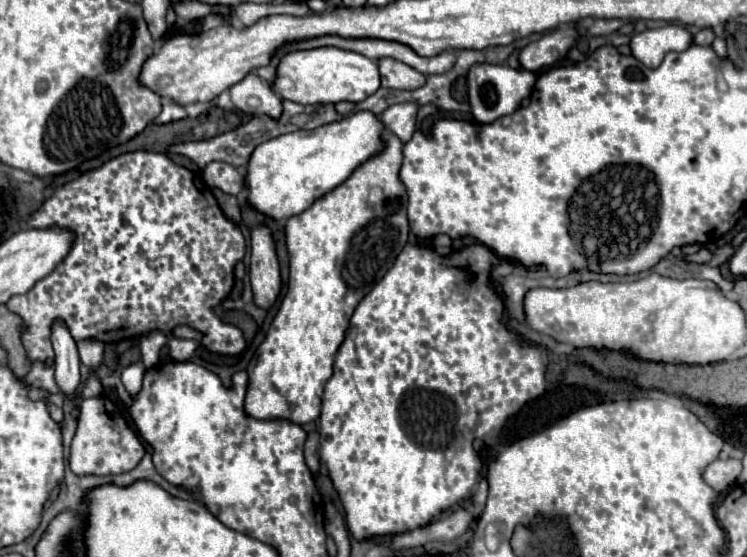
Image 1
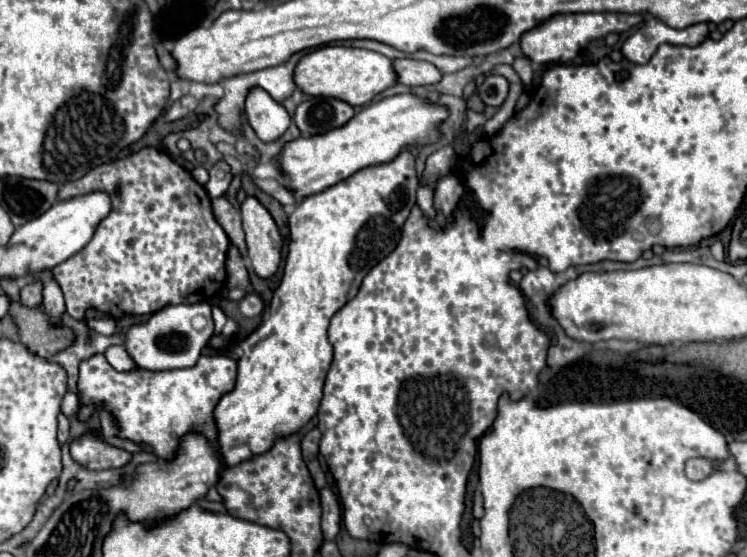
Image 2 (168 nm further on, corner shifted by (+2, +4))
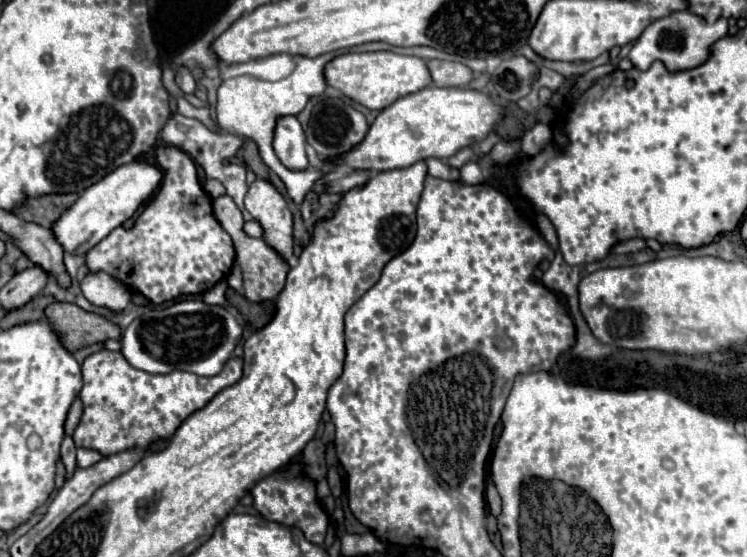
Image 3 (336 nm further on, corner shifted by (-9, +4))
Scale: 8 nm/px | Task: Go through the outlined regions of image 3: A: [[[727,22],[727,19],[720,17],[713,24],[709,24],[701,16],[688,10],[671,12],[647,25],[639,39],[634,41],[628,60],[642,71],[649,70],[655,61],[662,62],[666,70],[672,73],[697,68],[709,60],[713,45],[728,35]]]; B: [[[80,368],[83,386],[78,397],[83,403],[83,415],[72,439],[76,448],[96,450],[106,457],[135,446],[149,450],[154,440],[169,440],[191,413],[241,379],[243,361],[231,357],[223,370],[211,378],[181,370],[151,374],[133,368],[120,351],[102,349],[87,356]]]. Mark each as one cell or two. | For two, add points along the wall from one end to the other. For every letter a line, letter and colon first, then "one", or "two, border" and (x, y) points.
A: one
B: one

